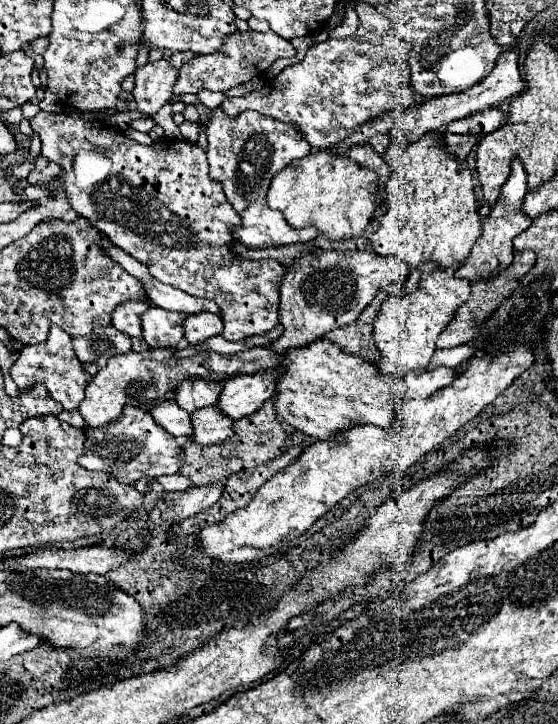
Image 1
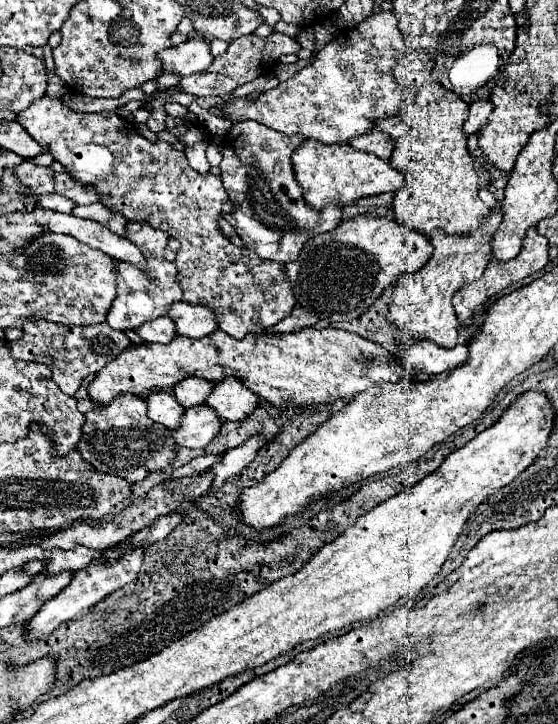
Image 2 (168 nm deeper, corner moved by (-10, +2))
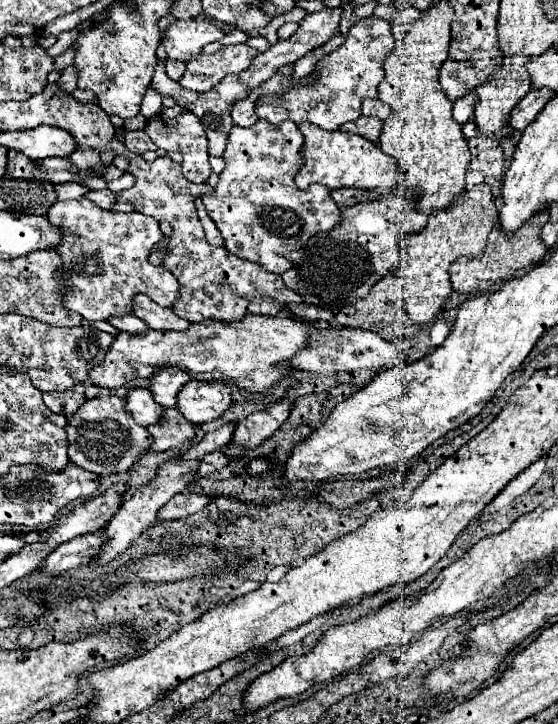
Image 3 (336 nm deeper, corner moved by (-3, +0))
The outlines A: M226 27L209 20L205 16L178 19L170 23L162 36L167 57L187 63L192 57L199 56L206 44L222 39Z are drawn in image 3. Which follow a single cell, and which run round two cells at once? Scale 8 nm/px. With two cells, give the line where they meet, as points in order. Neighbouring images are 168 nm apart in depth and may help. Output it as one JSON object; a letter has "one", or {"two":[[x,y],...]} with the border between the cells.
{"A":"one"}

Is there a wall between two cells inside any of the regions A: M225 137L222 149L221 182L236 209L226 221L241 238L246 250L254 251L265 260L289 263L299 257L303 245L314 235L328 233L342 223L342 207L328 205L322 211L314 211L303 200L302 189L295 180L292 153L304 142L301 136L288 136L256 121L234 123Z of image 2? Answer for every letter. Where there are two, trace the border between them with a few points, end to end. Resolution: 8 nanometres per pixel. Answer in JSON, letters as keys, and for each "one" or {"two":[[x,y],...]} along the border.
{"A":"one"}

